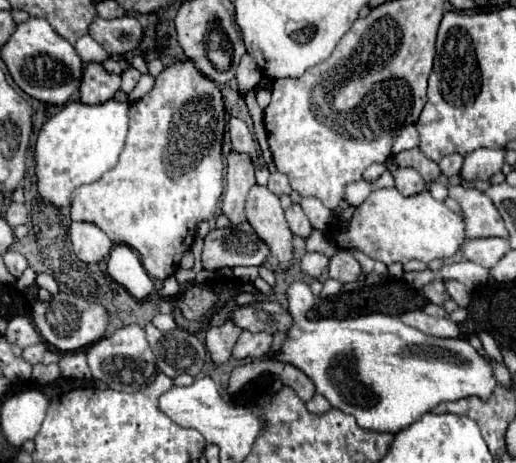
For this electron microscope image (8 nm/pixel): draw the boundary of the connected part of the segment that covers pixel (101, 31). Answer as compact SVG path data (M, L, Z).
M123 16L115 20L103 20L97 18L89 34L107 50L113 54L127 54L131 50L137 50L143 42L143 26L133 16Z

